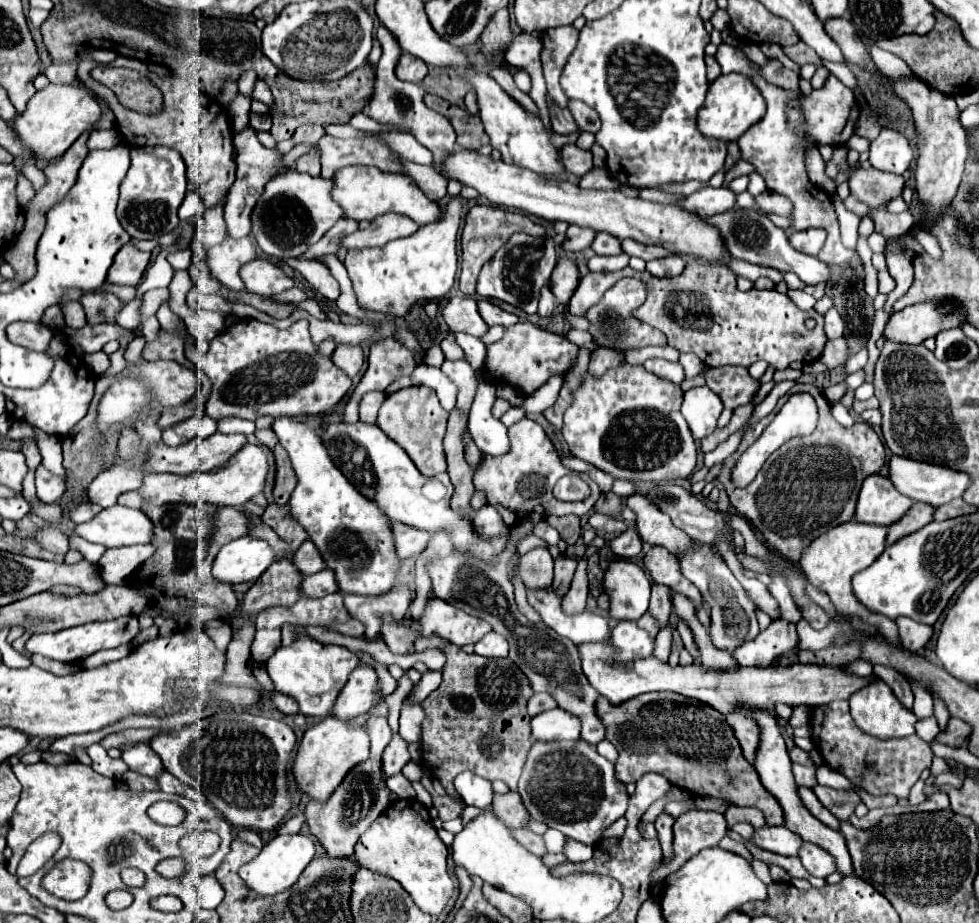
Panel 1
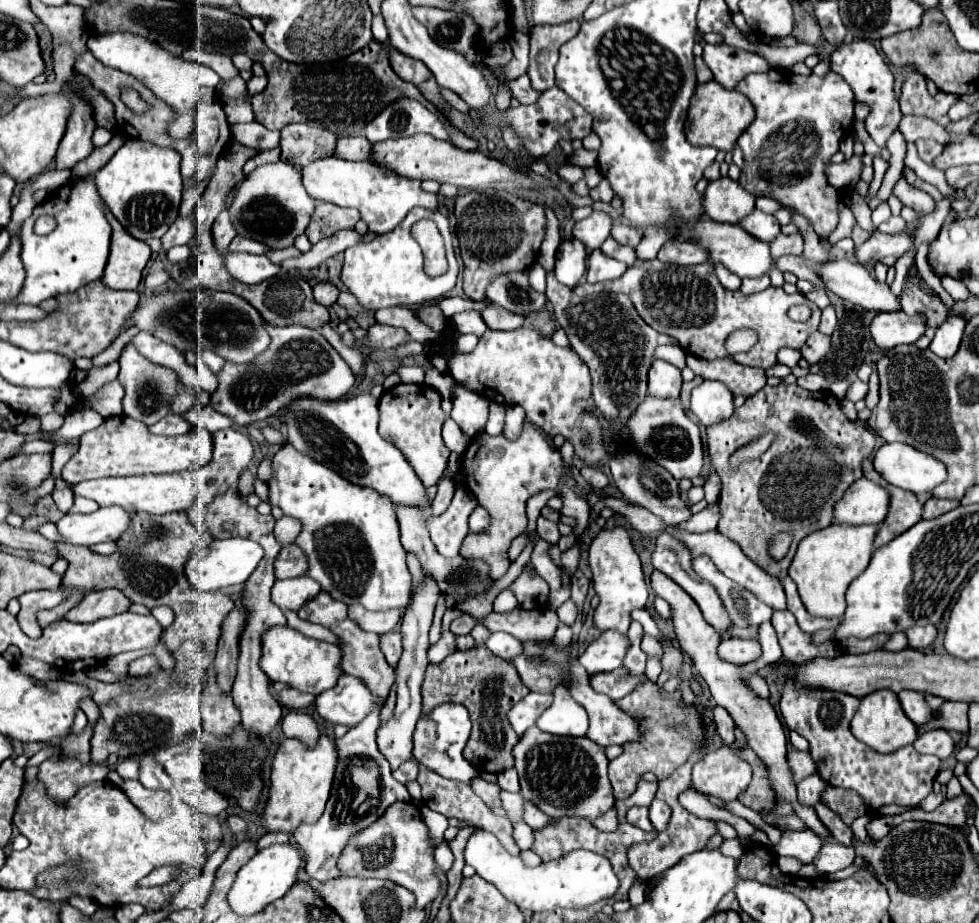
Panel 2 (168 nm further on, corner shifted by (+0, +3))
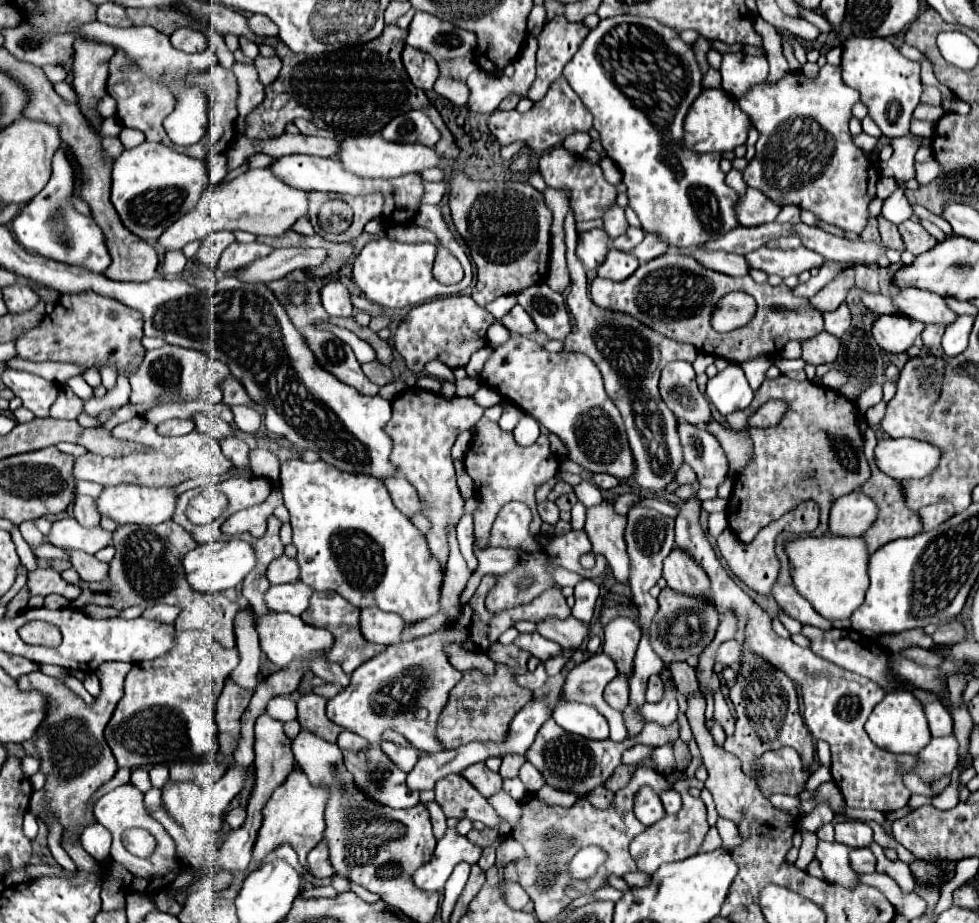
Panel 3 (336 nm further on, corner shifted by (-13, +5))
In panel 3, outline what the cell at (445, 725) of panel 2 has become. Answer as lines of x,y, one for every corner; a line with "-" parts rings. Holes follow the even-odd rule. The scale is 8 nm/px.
484,575
474,597
462,607
458,619
444,631
434,631
424,637
400,641
396,645
386,647
382,653
378,653
378,657
372,657
370,661
362,663
350,675
350,685
328,701
326,705
328,719
340,725
342,729
348,729
368,739
370,745
380,745
382,735
386,731
396,731
404,735
412,743
412,747
420,751
428,751
428,753
444,751
434,735
434,727
438,715
442,713
448,701
448,691
462,679
462,671
450,665
444,649
448,645
460,645
462,649
472,649
468,641
480,641
480,651
486,653
490,645
494,645
506,629
514,627
516,621
540,623
548,617
556,617
556,619
570,617
570,607
566,605
566,599
558,587
544,591
530,605
520,605
492,615
484,607
484,597
494,583
496,579
492,575
-
418,707
426,707
430,715
426,719
416,719

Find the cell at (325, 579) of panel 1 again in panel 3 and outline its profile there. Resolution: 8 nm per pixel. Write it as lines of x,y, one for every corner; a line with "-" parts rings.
302,581
286,583
286,585
272,585
266,591
266,607
276,613
286,611
292,615
302,615
308,607
312,593
314,591

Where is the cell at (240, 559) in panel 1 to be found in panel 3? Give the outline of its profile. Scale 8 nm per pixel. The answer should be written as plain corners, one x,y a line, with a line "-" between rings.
232,539
232,541
216,541
208,545
198,545
190,553
184,555
182,567
186,571
186,581
194,591
200,593
220,593
230,587
236,587
244,581
244,577
254,569
256,565
256,555
250,543

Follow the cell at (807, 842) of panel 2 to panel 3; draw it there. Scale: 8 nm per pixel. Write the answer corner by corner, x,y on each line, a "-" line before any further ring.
818,841
818,847
816,847
816,859
822,865
824,879
830,883
854,889
854,885
860,885
860,879
850,865
848,853
850,849
842,843

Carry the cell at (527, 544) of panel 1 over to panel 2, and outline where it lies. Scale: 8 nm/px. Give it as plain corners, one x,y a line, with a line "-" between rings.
539,539
533,549
531,563
536,569
538,575
548,583
550,590
554,591
560,589
562,584
560,571
549,557
549,547
550,544
547,541

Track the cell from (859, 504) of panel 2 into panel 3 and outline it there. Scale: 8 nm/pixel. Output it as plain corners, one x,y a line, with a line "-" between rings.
854,491
834,501
830,511
828,533
840,535
840,537
862,535
874,523
876,513
878,513
876,503
868,495

